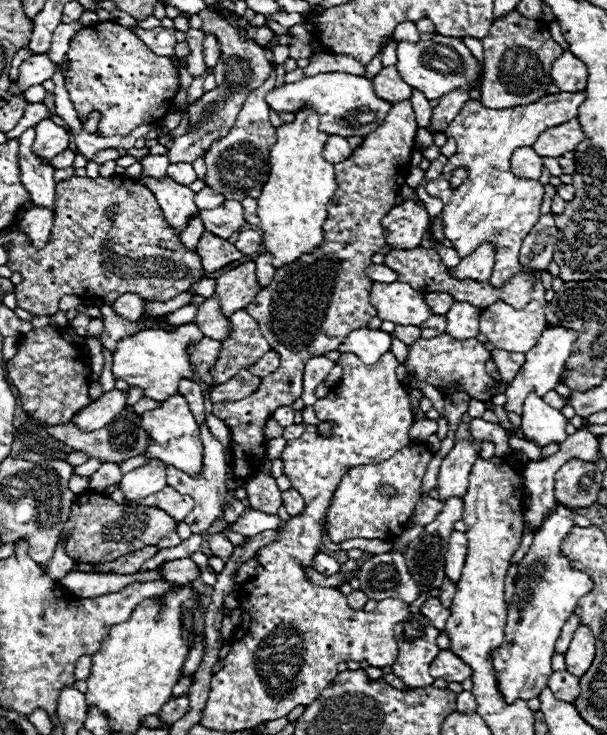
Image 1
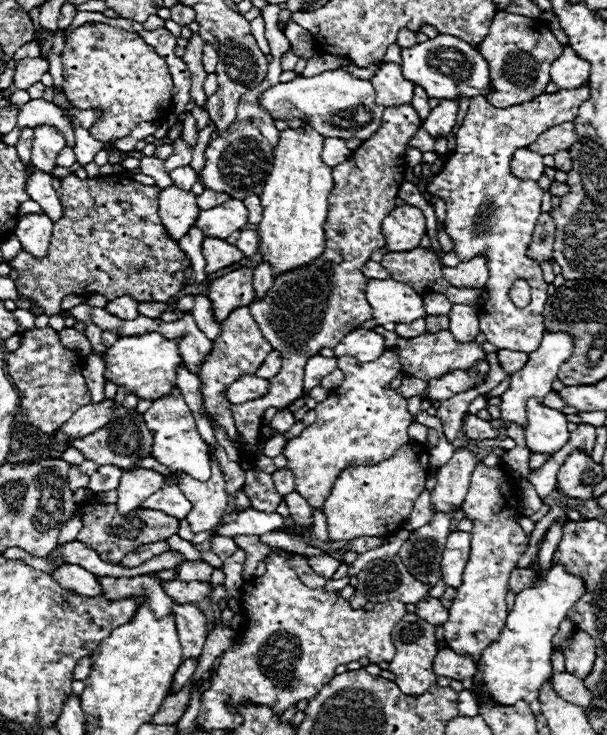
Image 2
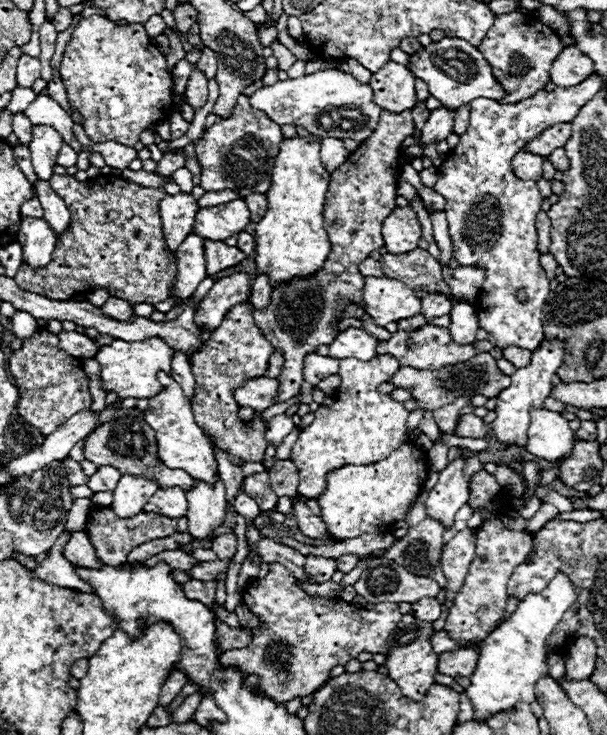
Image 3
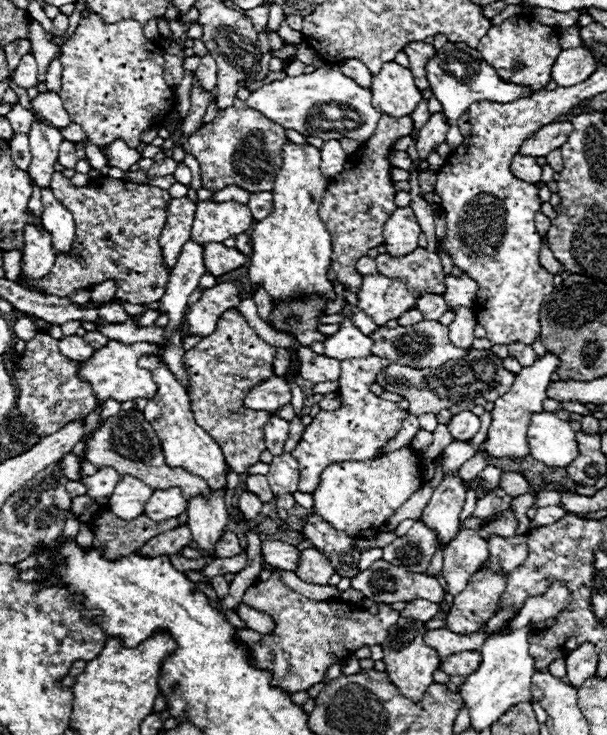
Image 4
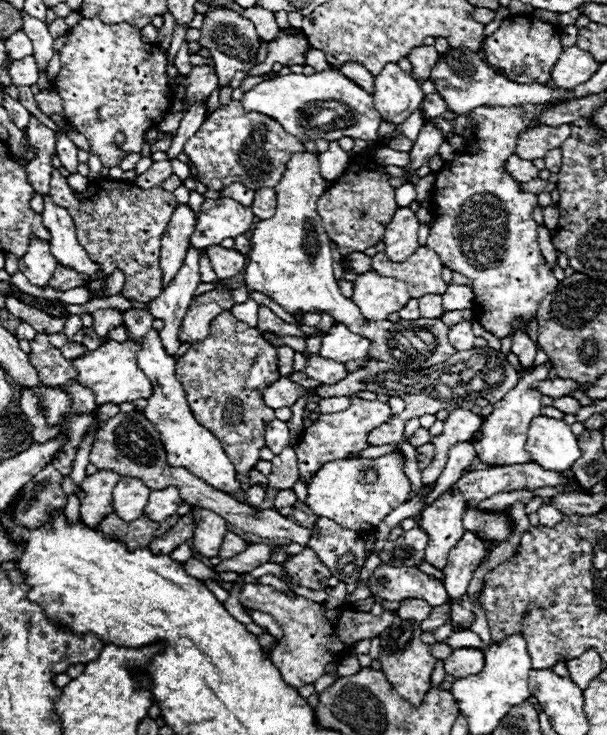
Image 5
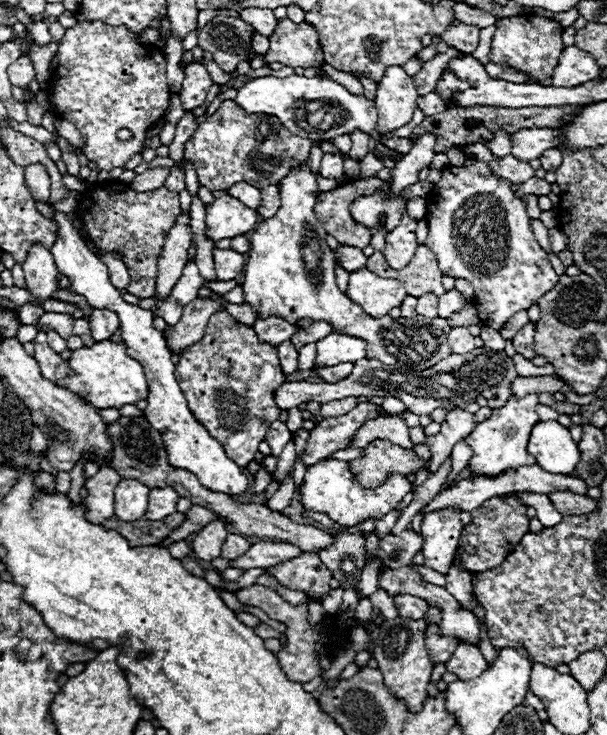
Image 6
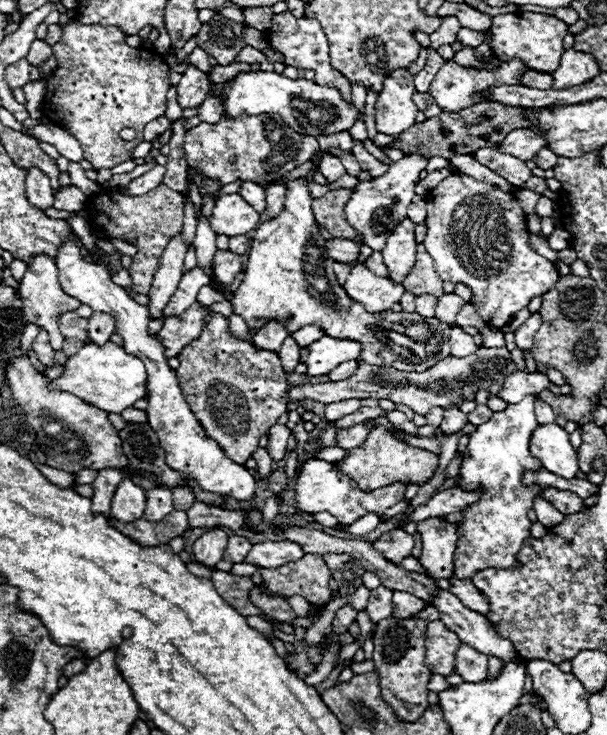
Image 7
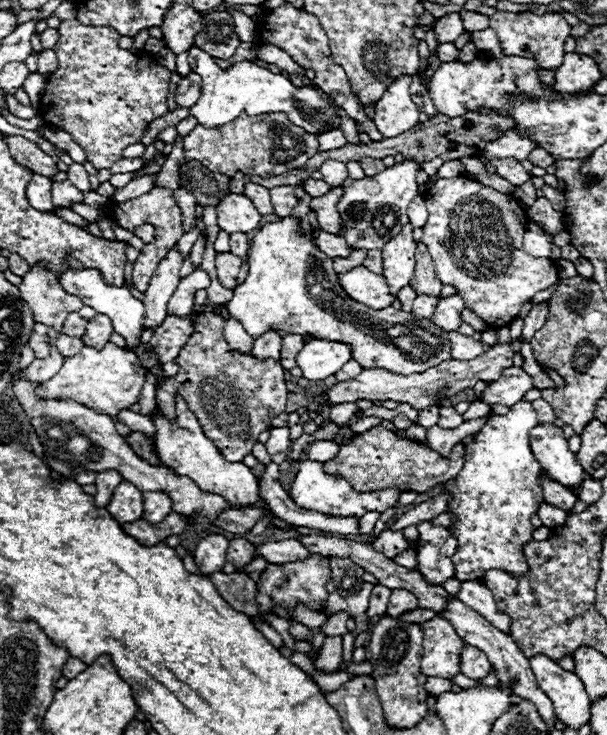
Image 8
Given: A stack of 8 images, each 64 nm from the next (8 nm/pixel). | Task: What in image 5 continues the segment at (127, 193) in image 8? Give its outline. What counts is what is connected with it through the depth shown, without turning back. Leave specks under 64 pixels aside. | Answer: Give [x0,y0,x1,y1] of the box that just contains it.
[134,160,172,188]

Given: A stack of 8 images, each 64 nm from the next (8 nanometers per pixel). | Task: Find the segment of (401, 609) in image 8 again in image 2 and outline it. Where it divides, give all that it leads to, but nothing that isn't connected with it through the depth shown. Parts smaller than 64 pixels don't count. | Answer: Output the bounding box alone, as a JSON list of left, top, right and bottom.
[416,598,448,626]

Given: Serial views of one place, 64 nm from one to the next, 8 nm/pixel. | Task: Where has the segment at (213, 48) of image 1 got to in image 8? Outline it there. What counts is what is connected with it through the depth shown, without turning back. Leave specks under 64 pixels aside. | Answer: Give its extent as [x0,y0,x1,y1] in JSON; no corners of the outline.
[176,72,202,108]

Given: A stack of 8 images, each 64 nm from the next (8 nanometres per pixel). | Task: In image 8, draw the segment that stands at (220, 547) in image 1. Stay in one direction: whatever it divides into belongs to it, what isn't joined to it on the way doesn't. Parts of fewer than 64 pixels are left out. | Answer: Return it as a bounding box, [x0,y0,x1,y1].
[226,538,254,568]

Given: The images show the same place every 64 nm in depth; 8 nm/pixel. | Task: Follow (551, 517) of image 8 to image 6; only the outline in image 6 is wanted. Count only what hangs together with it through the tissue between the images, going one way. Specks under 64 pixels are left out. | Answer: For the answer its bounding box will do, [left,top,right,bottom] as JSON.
[516,494,562,526]

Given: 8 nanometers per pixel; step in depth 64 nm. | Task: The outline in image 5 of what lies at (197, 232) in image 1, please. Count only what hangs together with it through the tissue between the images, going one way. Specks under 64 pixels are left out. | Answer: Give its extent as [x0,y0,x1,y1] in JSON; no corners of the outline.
[150,246,200,358]

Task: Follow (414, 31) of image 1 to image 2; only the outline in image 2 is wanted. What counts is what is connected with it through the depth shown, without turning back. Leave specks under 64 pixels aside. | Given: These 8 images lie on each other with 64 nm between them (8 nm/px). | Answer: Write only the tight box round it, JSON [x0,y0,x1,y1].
[396,28,416,48]

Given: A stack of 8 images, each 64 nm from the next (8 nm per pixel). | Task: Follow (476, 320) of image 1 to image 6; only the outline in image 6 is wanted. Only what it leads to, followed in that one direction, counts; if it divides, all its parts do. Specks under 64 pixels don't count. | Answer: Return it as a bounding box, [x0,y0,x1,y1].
[448,326,474,354]

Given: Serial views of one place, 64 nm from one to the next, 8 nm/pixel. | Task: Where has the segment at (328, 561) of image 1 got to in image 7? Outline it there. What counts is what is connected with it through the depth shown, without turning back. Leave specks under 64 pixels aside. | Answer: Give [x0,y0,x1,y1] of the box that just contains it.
[262,554,332,606]

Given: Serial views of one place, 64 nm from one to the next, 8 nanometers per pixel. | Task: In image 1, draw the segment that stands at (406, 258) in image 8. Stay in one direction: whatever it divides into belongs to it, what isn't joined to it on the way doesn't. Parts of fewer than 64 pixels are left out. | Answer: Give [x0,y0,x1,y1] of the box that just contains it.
[382,200,428,248]

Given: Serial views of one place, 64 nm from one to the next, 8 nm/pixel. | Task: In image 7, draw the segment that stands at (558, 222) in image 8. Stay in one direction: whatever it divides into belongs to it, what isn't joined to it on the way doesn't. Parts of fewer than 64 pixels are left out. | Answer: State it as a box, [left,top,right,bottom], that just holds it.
[536,196,554,216]

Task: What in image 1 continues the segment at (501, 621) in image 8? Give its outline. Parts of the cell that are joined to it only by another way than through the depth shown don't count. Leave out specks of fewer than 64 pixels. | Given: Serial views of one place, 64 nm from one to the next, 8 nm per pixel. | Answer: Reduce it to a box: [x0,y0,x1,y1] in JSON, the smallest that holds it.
[446,532,466,582]

